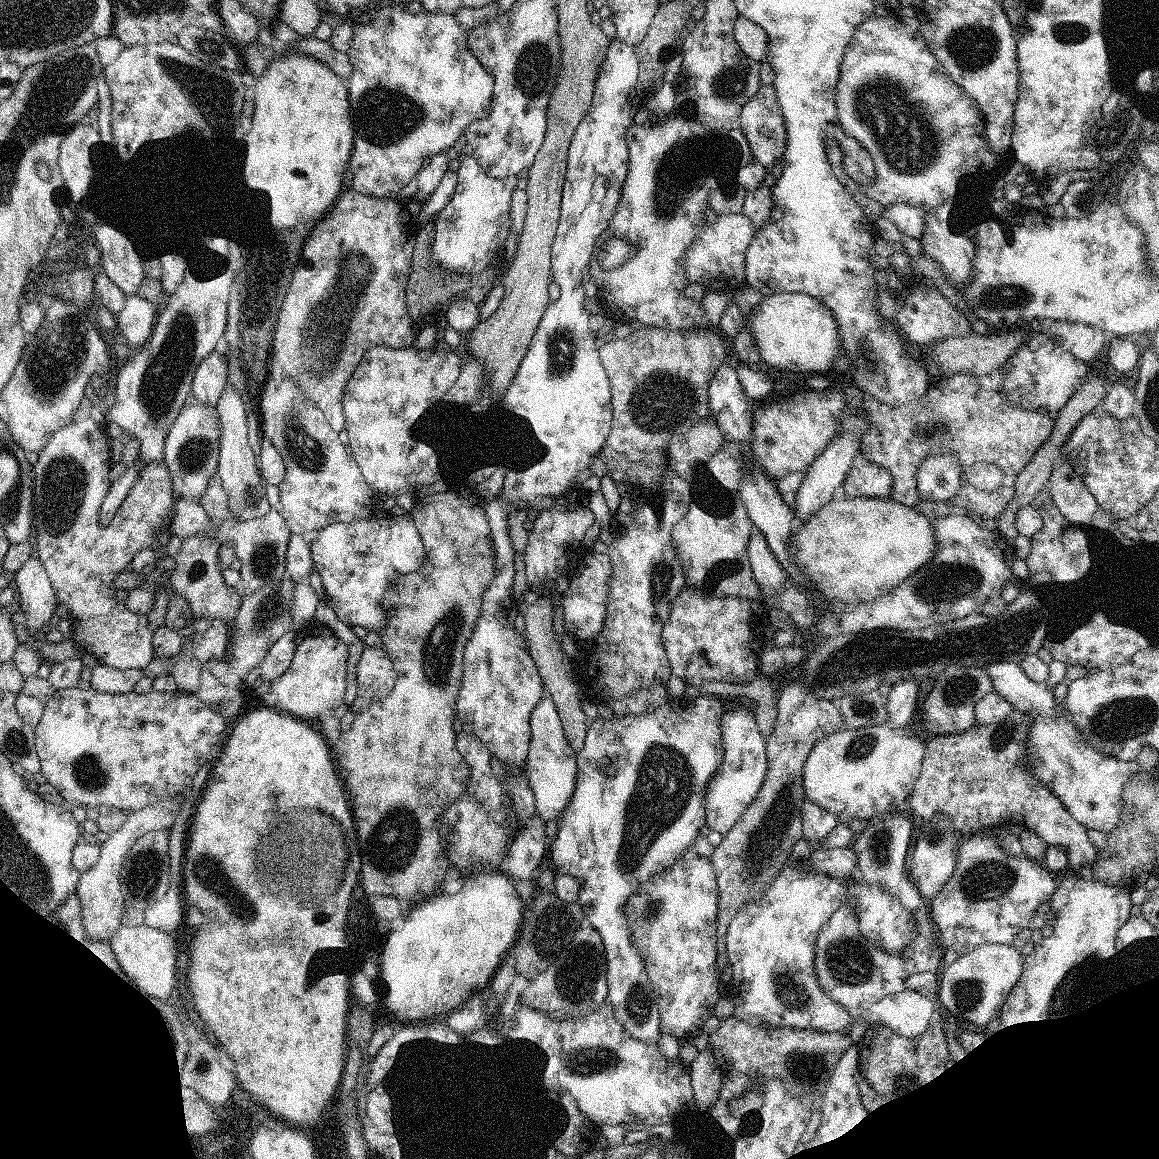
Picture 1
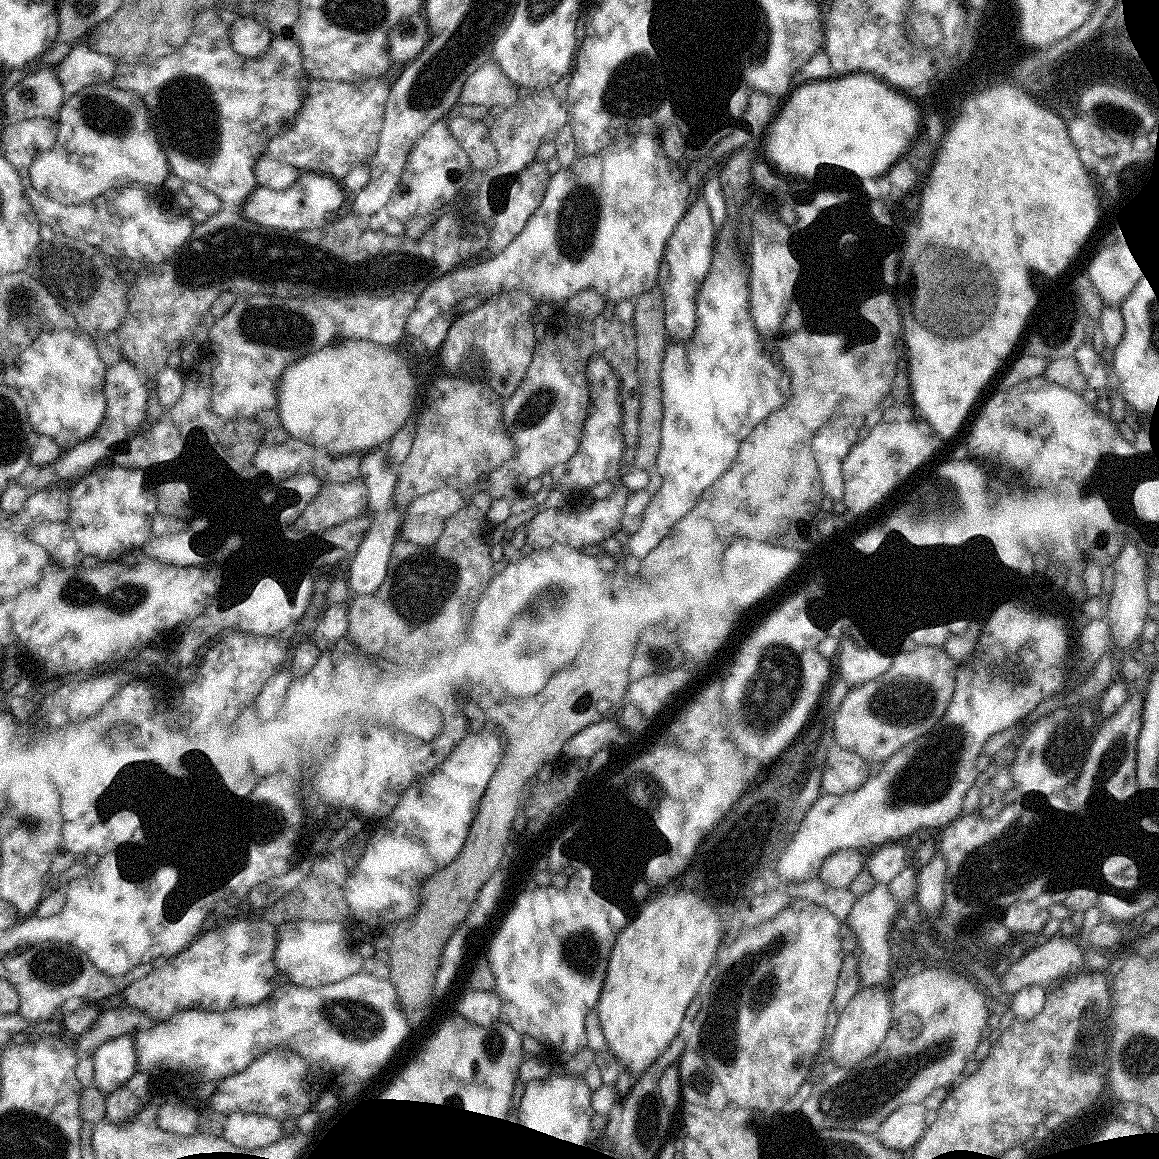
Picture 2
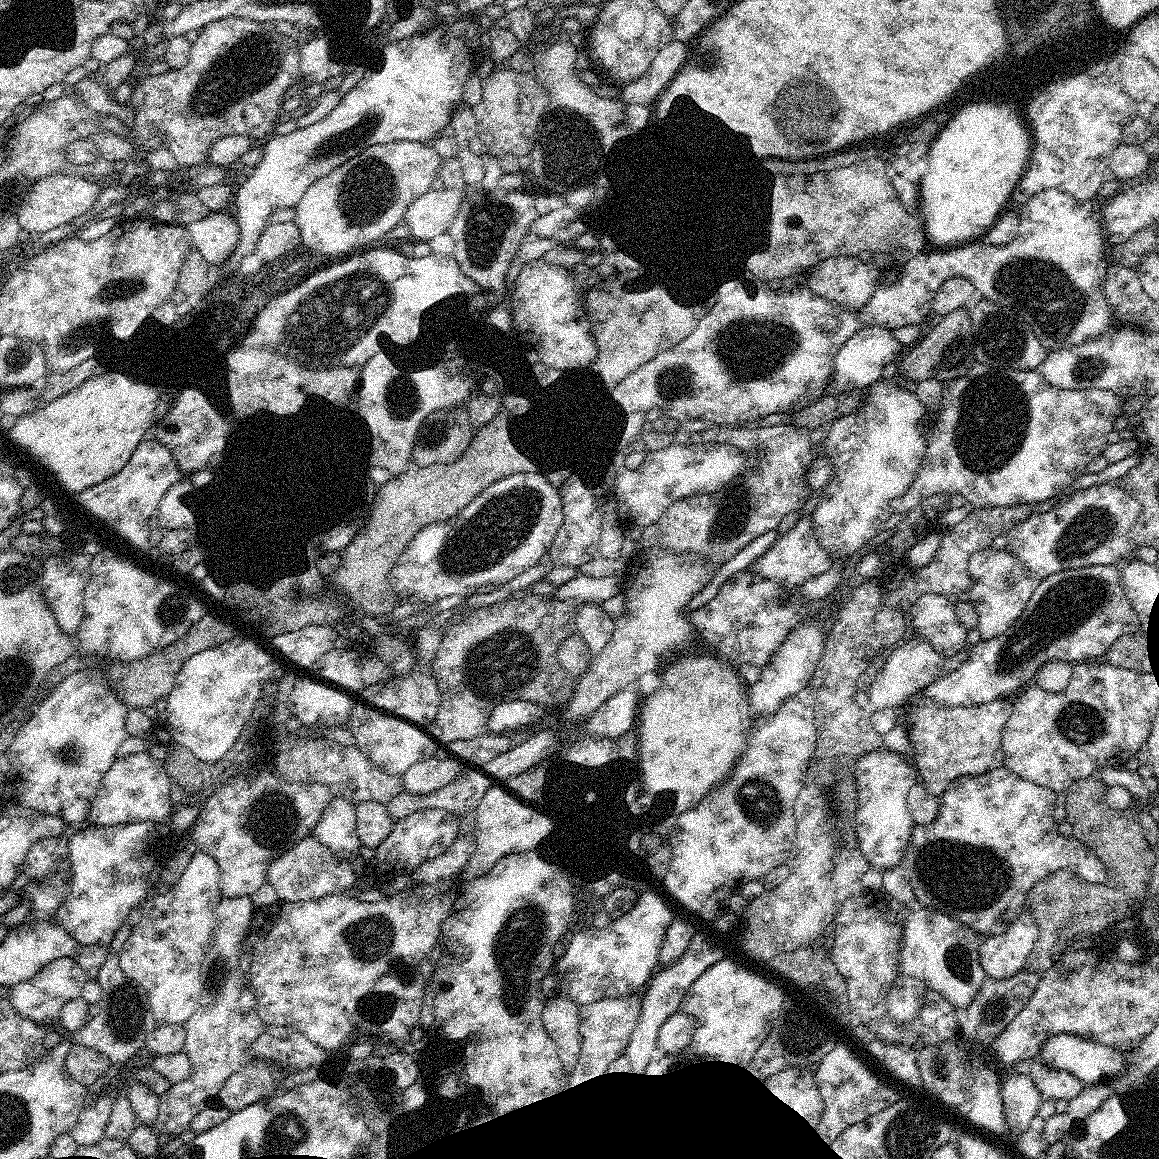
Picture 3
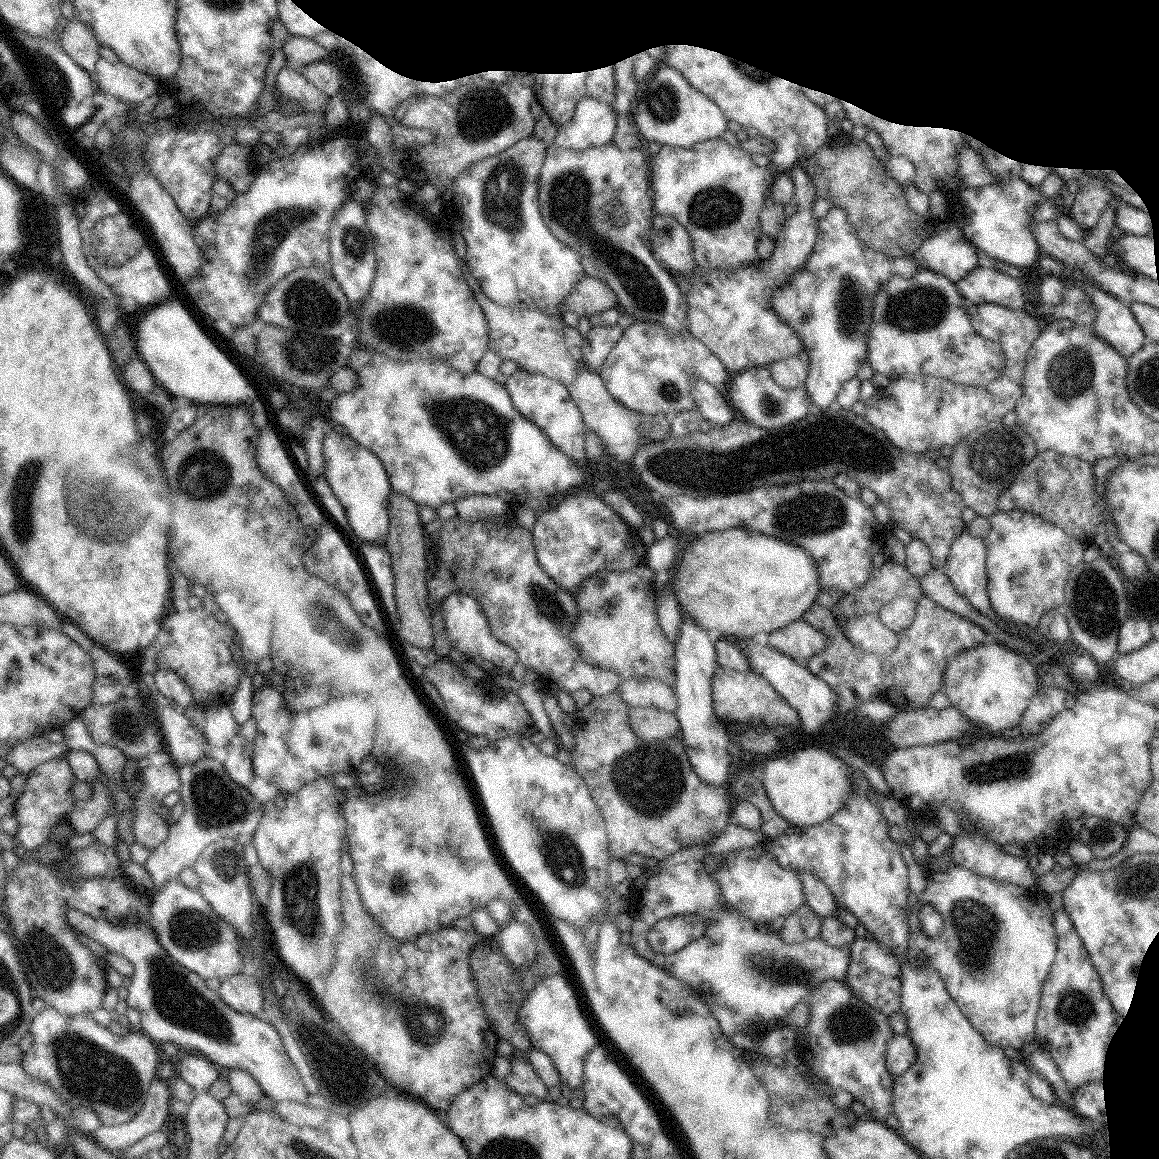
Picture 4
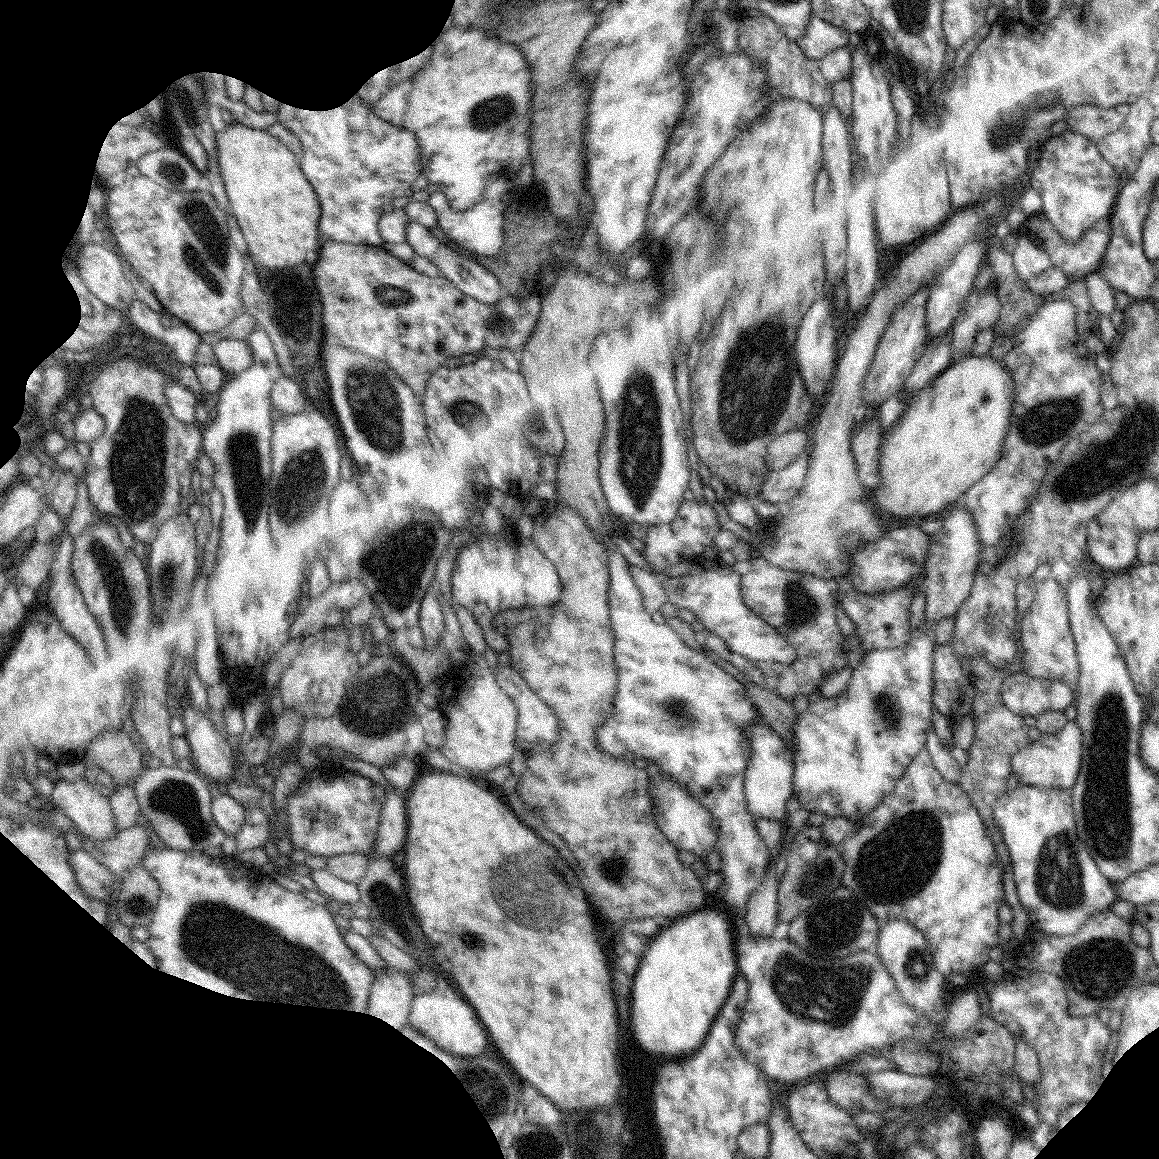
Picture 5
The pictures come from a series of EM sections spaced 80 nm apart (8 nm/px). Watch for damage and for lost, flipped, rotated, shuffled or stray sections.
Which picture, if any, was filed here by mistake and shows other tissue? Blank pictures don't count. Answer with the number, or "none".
none

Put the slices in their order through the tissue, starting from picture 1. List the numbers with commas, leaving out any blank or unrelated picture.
1, 4, 2, 5, 3

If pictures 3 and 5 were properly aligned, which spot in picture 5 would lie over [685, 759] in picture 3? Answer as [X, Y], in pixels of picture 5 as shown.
[952, 419]

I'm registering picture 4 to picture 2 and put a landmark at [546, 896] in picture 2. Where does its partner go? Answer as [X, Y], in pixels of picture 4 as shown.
[544, 1111]

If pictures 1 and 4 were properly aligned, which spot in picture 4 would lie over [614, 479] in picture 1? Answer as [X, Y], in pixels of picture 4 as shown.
[566, 729]

